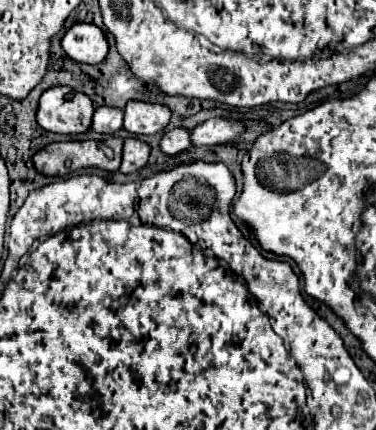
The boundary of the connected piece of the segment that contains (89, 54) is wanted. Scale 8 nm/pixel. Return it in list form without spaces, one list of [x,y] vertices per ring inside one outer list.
[[[74,24],[62,38],[64,52],[84,64],[100,64],[108,56],[108,40],[94,24]]]

